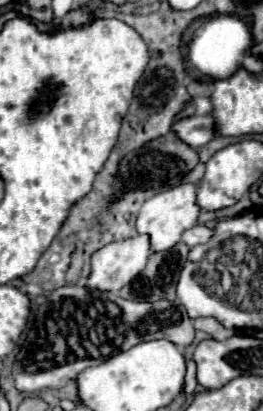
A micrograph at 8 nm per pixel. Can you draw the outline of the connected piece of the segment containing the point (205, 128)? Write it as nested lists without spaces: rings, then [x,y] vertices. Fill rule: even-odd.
[[[196,115],[174,123],[172,131],[176,131],[178,137],[194,149],[200,149],[218,135],[214,117],[196,117]]]

